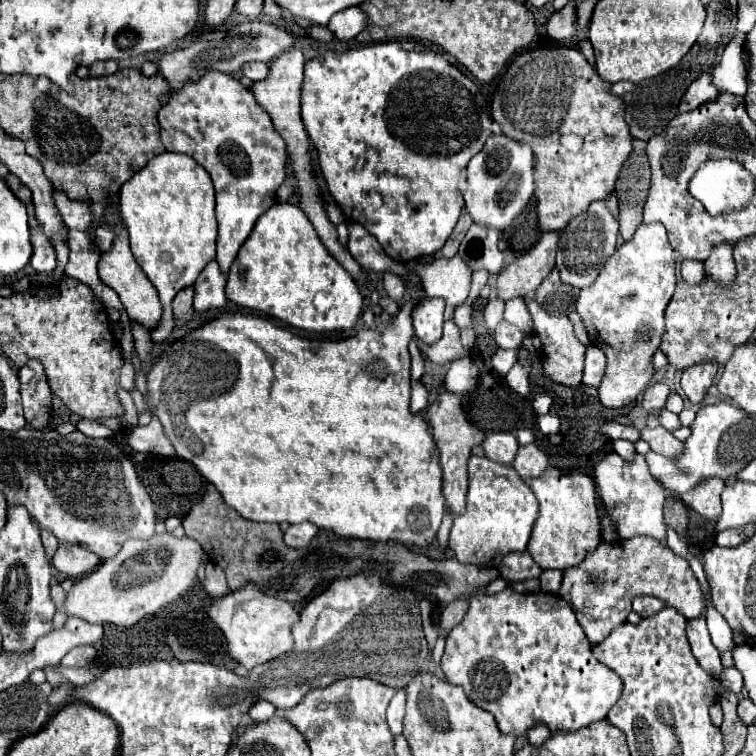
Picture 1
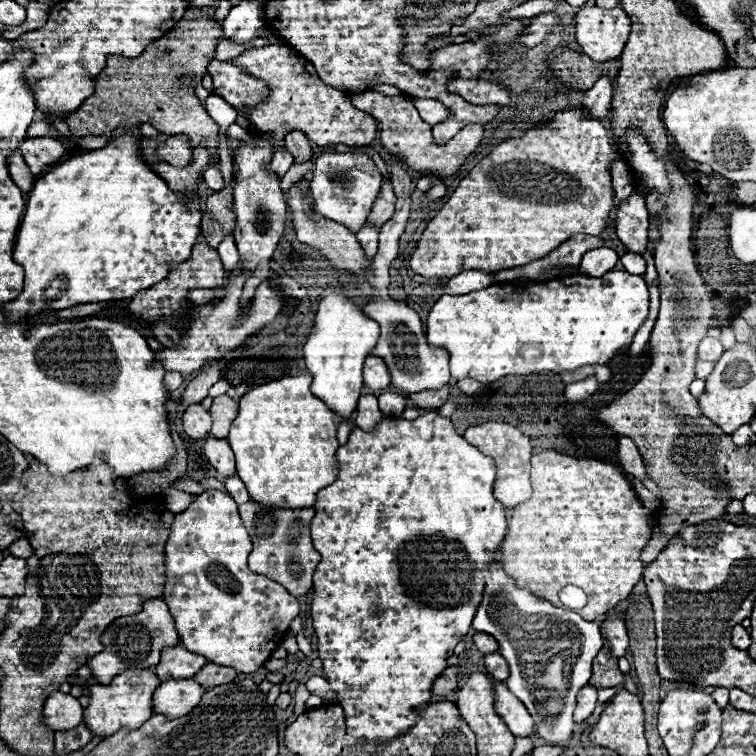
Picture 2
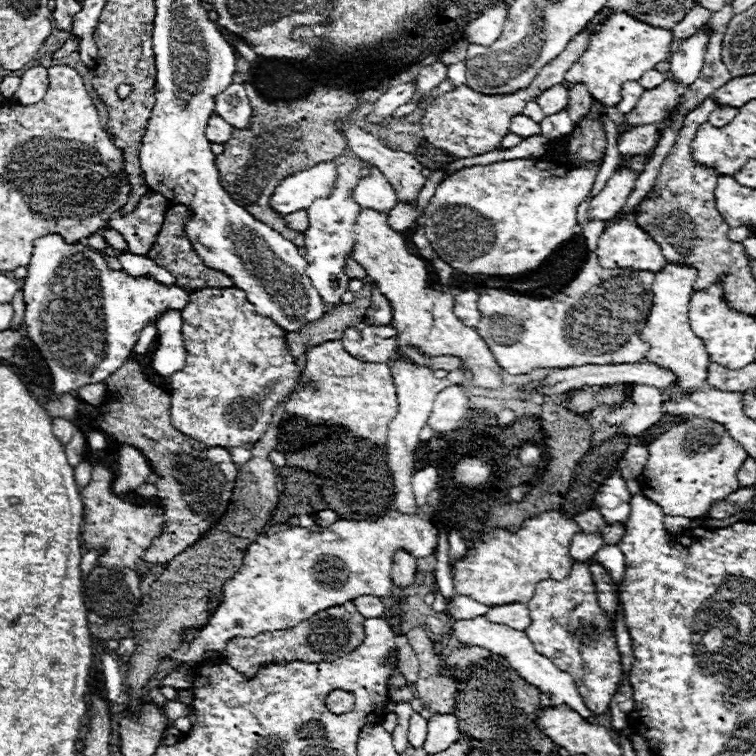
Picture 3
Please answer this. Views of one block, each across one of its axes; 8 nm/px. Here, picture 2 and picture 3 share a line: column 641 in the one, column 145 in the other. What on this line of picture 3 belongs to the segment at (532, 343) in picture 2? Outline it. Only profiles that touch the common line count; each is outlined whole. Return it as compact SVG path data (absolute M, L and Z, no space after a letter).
M58 234L34 242L22 294L28 338L46 358L56 394L104 382L128 362L144 326L156 324L166 310L182 310L188 302L188 292L182 288L110 270L100 252L82 244L66 244Z

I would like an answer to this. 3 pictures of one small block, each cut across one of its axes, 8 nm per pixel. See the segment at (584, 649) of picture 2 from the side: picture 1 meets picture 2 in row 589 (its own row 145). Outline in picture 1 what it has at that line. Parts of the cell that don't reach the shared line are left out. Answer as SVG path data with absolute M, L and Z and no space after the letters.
M492 134L484 144L484 148L470 160L466 168L468 180L464 200L466 200L466 214L470 214L472 222L504 232L534 194L532 166L534 156L530 146L518 144L504 134Z

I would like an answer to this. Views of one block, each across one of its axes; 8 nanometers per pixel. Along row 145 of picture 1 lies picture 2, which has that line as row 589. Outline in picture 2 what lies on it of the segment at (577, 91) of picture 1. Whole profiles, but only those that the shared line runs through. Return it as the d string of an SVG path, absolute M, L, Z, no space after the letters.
M546 450L532 456L532 488L532 498L518 504L512 512L506 538L498 550L500 562L516 586L530 588L532 596L548 600L558 608L566 608L558 596L564 586L570 584L582 588L588 602L576 612L582 618L596 620L628 598L632 588L642 578L644 562L640 560L640 550L652 536L652 512L642 506L630 480L616 466L598 460L572 458L556 450Z

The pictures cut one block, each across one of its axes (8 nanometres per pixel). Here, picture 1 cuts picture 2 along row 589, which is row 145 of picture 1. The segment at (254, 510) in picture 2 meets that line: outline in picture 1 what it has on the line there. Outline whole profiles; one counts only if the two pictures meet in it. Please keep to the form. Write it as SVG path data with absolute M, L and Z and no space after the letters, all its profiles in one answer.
M292 48L290 52L280 54L274 62L270 62L268 66L268 76L264 80L258 80L252 84L250 92L256 100L256 104L272 118L274 130L284 138L286 142L286 154L288 154L288 162L294 170L294 178L298 182L298 192L300 192L300 208L304 210L304 214L308 216L308 220L312 222L312 226L316 228L316 234L320 236L322 244L328 248L328 252L336 258L336 262L340 266L344 266L344 270L354 278L354 274L360 274L358 280L362 280L364 284L368 284L368 276L364 272L364 268L356 262L356 258L350 254L350 250L346 246L340 244L338 234L336 234L336 226L330 222L328 212L326 212L326 204L322 200L318 182L314 178L314 168L312 168L312 154L310 154L310 140L308 134L304 130L302 118L300 118L300 100L302 100L302 82L304 82L304 56L298 48Z

